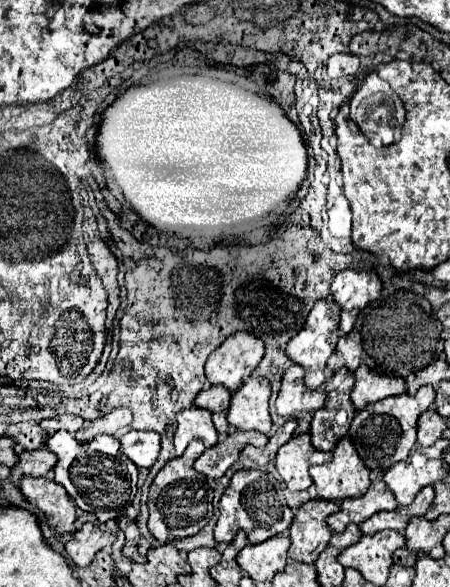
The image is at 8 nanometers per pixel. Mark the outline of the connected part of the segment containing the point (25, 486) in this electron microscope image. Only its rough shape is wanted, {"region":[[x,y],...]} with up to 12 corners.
{"region":[[22,477],[20,493],[56,535],[74,531],[76,505],[54,479]]}

